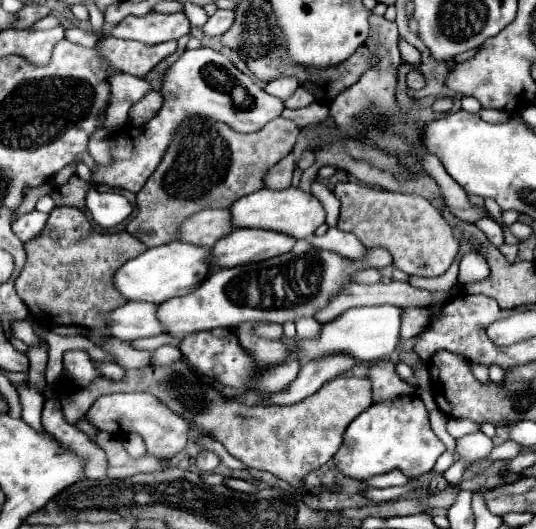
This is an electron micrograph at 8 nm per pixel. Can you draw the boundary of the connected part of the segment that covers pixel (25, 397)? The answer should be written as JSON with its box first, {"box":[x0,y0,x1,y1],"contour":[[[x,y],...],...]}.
{"box":[20,383,44,431],"contour":[[[24,383],[20,389],[20,401],[22,401],[22,419],[28,421],[28,425],[34,431],[44,431],[42,423],[40,423],[40,413],[42,413],[42,405],[44,405],[44,395],[40,395],[36,389],[32,389],[28,383]]]}

